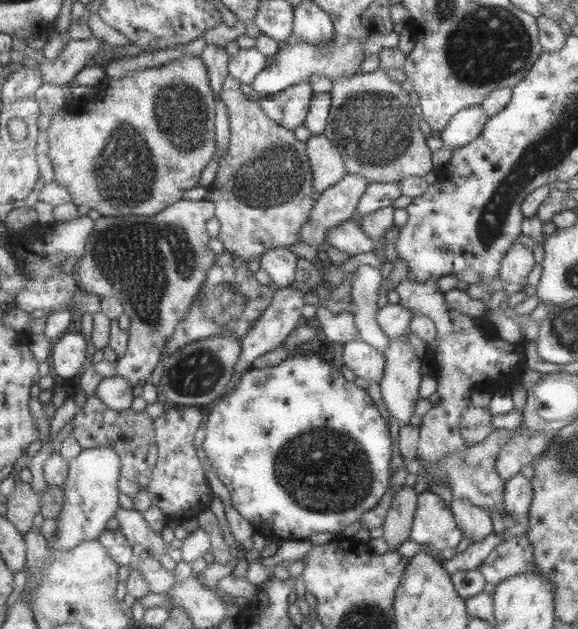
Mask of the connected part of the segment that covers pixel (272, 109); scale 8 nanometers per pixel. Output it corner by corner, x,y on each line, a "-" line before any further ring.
309,81
289,87
280,93
260,100
263,110
280,125
294,131
305,125
312,100
315,98
314,89

